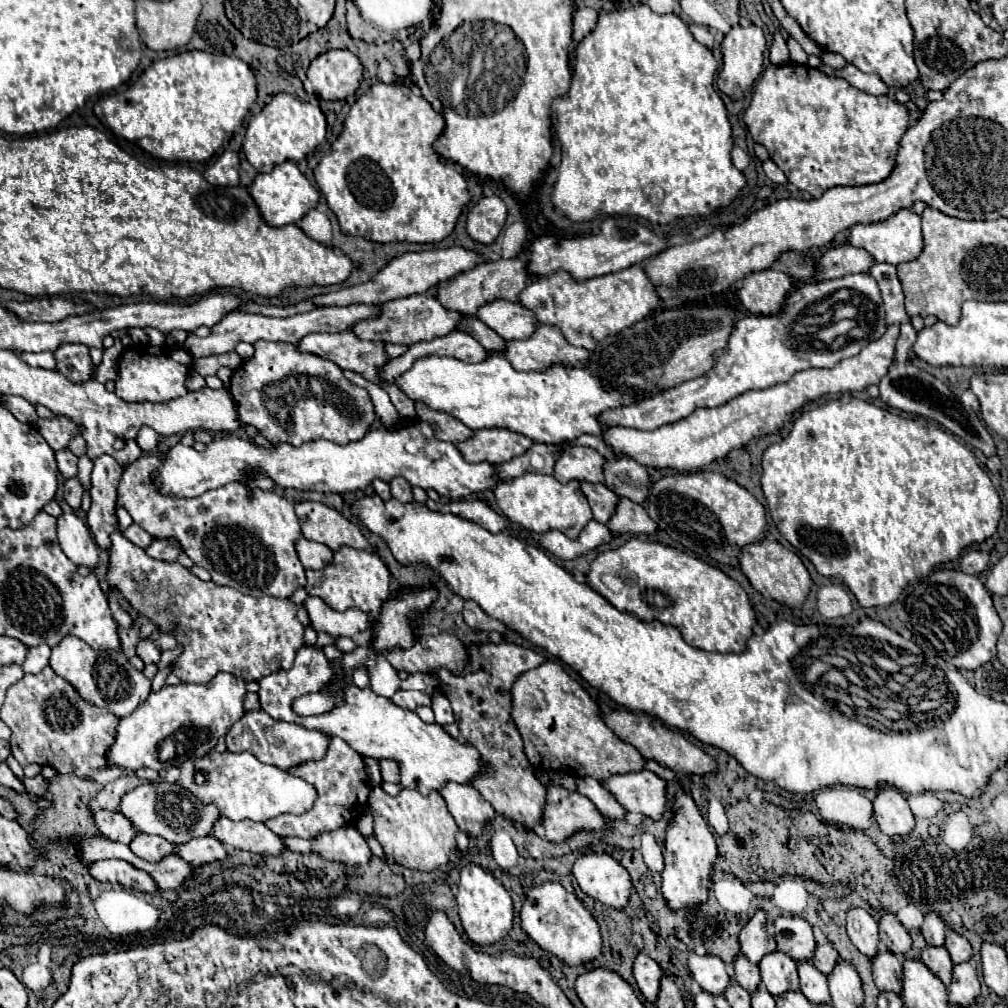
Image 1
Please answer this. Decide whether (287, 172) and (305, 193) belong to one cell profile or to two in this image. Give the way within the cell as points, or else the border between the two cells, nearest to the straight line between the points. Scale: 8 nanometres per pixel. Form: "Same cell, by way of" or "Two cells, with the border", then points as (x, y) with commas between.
Same cell, by way of (299, 179)

